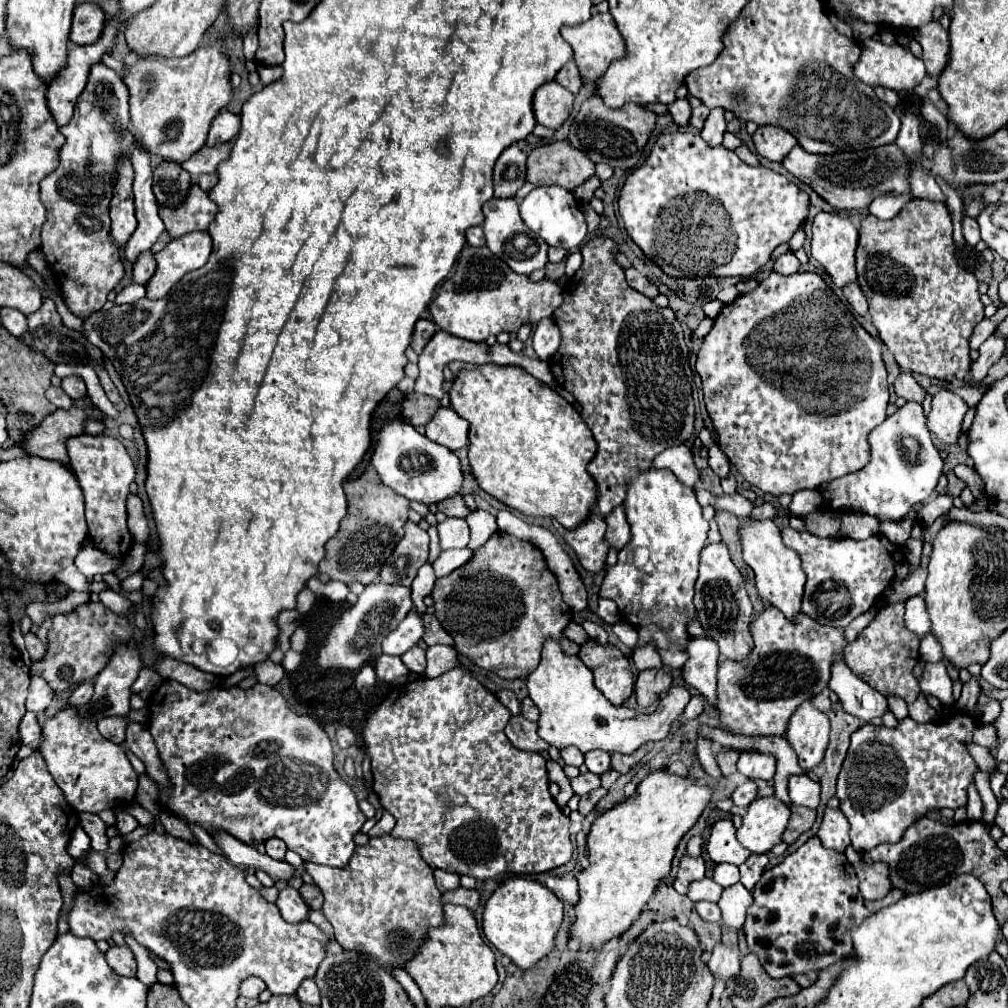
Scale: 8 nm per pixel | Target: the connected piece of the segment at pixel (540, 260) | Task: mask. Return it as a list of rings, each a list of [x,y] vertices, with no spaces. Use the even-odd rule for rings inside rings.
[[[492,197],[490,201],[484,203],[482,207],[484,211],[484,237],[486,237],[486,245],[488,249],[500,257],[510,269],[514,269],[516,273],[522,273],[522,275],[530,275],[532,271],[544,267],[548,263],[548,245],[544,241],[540,241],[522,221],[520,213],[518,213],[518,203],[516,199],[496,199]],[[530,245],[530,251],[526,251],[526,247]]]

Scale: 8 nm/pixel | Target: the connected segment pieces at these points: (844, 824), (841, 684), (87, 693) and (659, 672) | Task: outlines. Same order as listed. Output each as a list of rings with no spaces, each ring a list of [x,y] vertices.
[[[826,807],[824,811],[824,819],[818,831],[820,841],[824,843],[824,847],[828,849],[836,849],[836,851],[844,851],[850,845],[850,823],[844,817],[844,813],[840,809],[832,809]]]
[[[842,653],[834,655],[832,677],[828,687],[840,697],[842,707],[848,713],[860,717],[860,721],[864,723],[868,723],[874,717],[882,717],[882,713],[888,709],[886,697],[880,691],[866,685],[866,681],[862,681],[858,675],[854,675],[844,663]]]
[[[82,683],[76,687],[76,691],[70,695],[70,703],[74,705],[82,705],[84,701],[88,701],[94,693],[94,683]]]
[[[646,669],[636,681],[636,699],[642,707],[650,707],[662,691],[670,689],[672,677],[664,669]]]

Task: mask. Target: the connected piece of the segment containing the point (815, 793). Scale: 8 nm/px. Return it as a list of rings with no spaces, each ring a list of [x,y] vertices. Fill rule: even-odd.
[[[790,775],[788,779],[790,799],[796,805],[816,809],[820,803],[820,783],[812,781],[808,775]]]

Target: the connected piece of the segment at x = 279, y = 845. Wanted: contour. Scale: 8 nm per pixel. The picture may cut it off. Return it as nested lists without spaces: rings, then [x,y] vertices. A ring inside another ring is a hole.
[[[268,839],[268,841],[266,841],[266,853],[268,853],[270,857],[274,857],[274,859],[284,859],[286,851],[288,851],[288,847],[286,847],[286,843],[284,843],[282,839]]]

